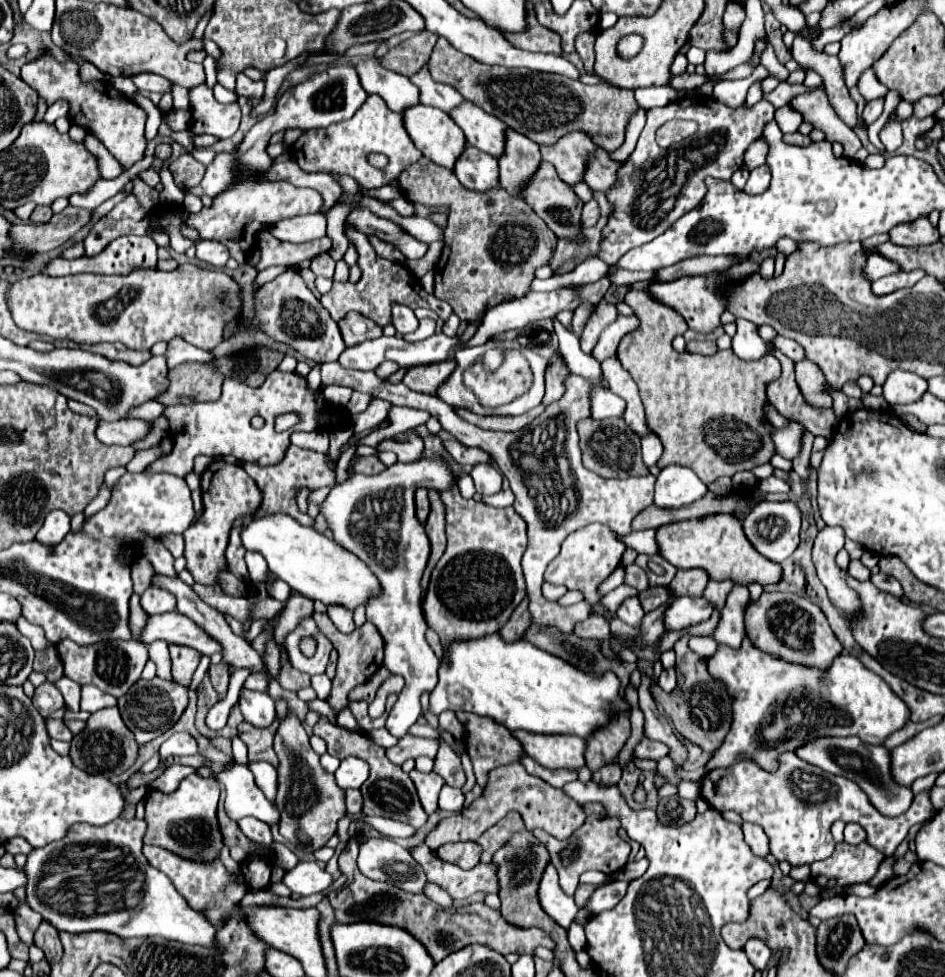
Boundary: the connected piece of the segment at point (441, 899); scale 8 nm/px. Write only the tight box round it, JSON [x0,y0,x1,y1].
[423,882,453,908]

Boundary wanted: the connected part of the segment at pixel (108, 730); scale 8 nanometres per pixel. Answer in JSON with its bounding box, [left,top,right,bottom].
[69,708,139,776]

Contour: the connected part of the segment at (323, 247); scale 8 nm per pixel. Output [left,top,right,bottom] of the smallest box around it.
[257,230,331,270]

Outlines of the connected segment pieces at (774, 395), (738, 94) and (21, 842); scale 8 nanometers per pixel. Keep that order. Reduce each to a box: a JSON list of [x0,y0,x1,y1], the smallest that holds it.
[[767,348,837,438],[713,66,767,109],[5,838,31,854]]

